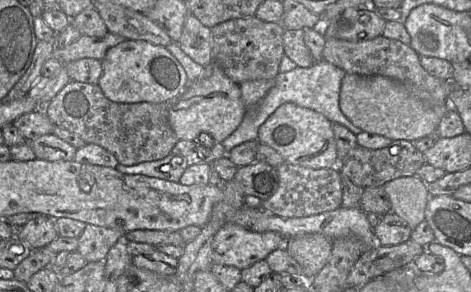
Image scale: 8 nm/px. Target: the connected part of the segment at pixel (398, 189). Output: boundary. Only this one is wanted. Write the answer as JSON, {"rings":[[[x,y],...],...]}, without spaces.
{"rings":[[[400,177],[383,185],[395,213],[414,230],[425,220],[425,210],[431,197],[427,184],[418,177]]]}

